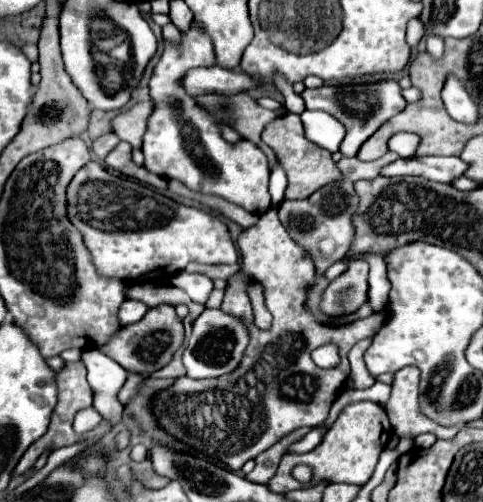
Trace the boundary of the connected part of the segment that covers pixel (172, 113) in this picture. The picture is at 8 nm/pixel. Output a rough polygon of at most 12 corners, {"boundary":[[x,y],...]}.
{"boundary":[[203,24],[165,42],[145,168],[263,214],[267,156],[185,94],[215,66]]}

